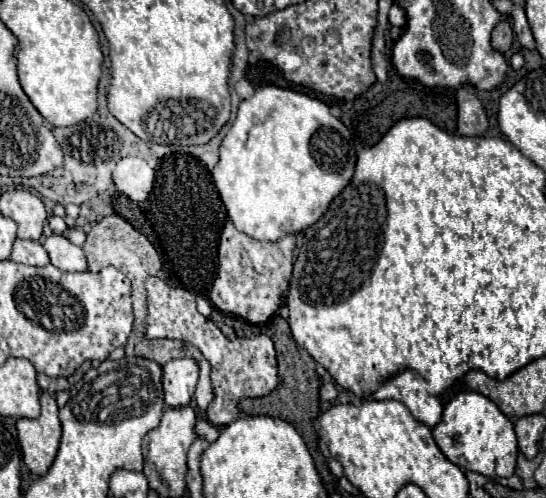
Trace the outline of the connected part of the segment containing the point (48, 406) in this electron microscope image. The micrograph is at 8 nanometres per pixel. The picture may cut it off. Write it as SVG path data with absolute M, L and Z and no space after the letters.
M44 392L40 396L40 404L42 414L34 420L20 418L16 422L16 428L26 466L32 474L44 476L56 458L62 436L62 424L58 420L58 406L54 394Z

